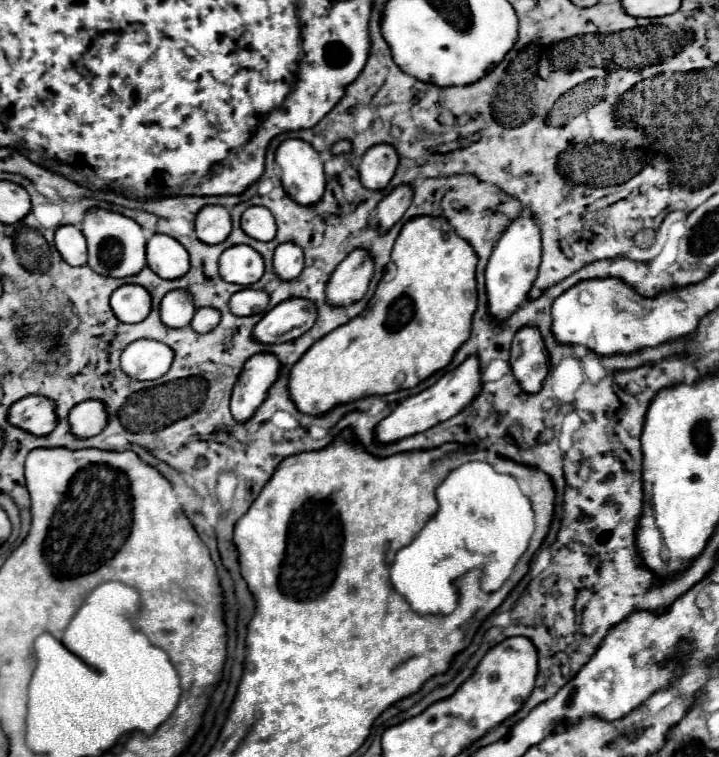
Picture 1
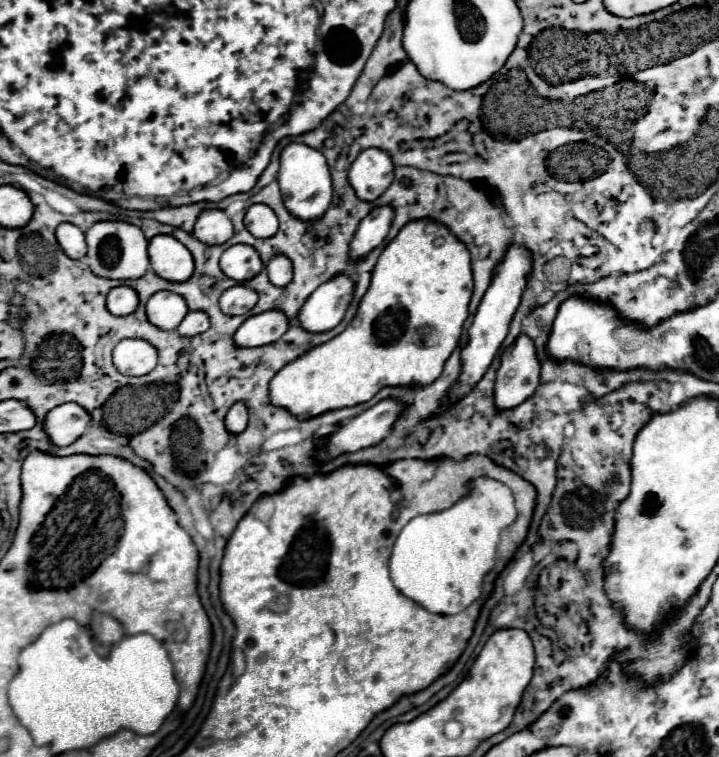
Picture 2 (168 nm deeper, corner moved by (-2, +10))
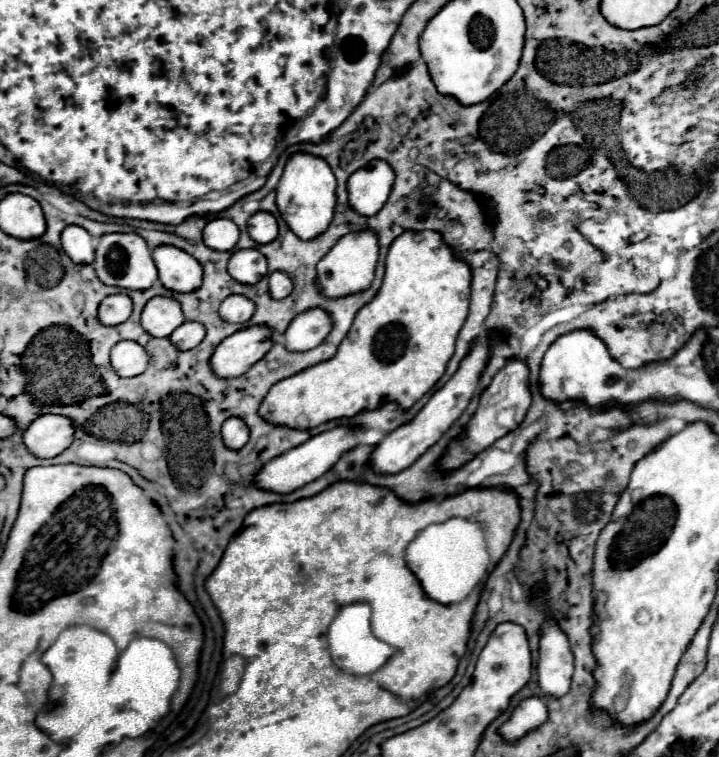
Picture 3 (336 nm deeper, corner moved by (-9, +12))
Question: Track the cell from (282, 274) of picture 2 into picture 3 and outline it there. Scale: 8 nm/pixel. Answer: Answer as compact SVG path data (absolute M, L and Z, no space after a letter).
M274 271L270 275L270 295L274 299L282 299L282 297L288 297L290 291L292 291L292 279L288 279L288 275L284 275L284 271Z

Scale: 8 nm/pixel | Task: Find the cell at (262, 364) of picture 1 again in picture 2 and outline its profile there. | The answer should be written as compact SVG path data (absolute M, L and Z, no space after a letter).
M235 403L235 405L229 409L227 417L225 417L225 429L227 429L231 435L239 435L239 433L245 431L245 427L247 427L247 409L245 409L245 405Z

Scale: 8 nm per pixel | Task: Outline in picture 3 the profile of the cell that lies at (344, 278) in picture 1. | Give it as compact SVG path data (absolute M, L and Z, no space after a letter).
M312 307L312 311L302 311L292 319L290 327L284 333L284 345L290 351L308 351L320 345L328 331L332 331L332 319L324 307Z

